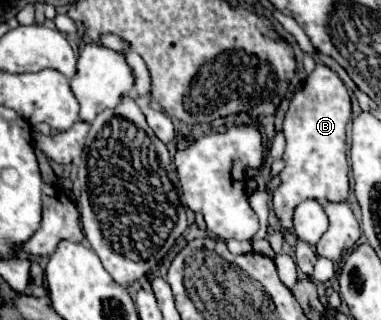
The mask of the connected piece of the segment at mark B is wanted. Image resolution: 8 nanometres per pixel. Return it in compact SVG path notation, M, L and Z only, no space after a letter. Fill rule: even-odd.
M318 63L306 77L304 87L294 95L284 119L286 151L284 171L280 173L280 187L272 193L274 211L282 227L292 231L294 207L304 199L328 199L342 203L348 199L348 159L346 159L346 125L352 115L350 95L340 77L326 65Z

